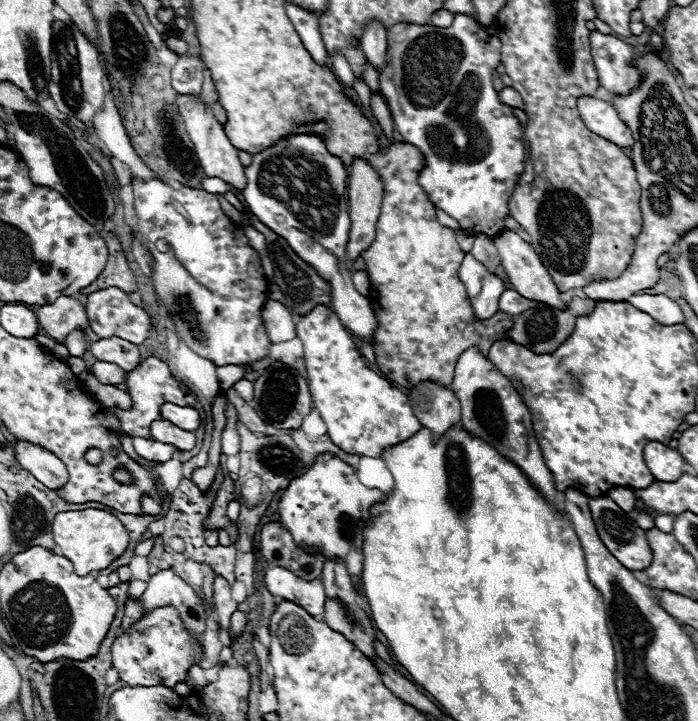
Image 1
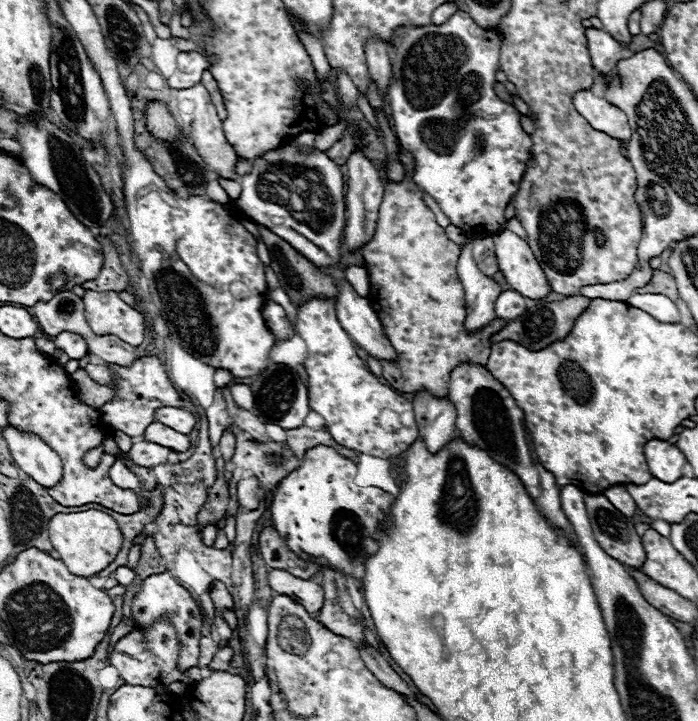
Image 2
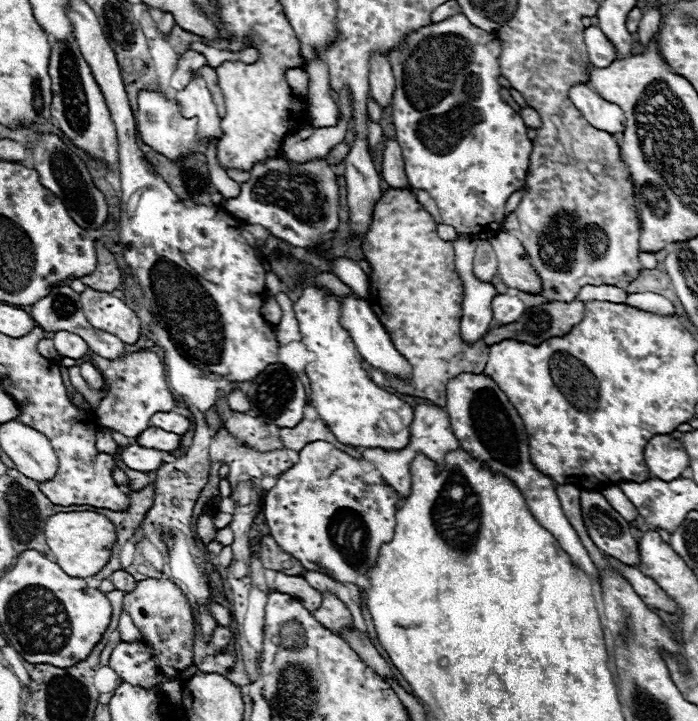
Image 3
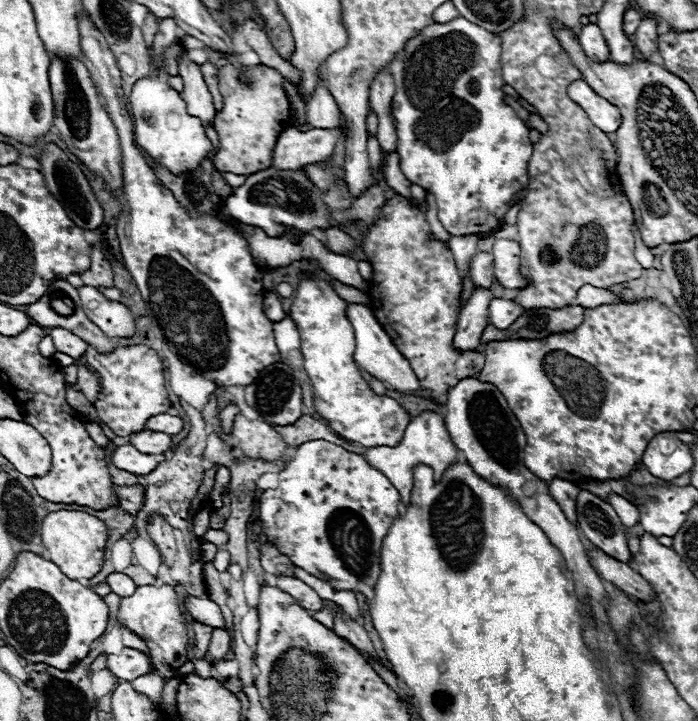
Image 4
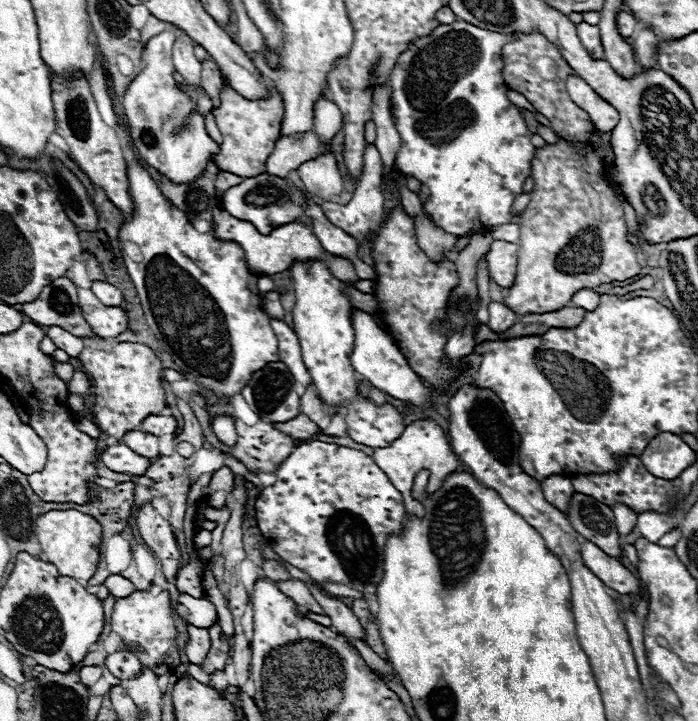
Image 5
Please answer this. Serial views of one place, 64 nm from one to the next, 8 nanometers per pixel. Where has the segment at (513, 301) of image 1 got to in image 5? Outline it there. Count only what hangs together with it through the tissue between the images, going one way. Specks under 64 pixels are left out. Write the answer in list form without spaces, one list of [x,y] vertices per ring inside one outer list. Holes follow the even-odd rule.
[[[490,302],[488,310],[490,310],[488,328],[492,328],[492,332],[496,332],[496,334],[506,332],[516,322],[516,314],[500,302]]]

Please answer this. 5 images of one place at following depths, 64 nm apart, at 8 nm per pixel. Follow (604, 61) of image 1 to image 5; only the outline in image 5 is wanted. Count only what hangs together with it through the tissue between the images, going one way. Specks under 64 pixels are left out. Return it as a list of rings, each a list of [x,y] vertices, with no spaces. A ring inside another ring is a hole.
[[[580,22],[580,24],[576,24],[576,32],[578,32],[578,38],[580,38],[582,46],[590,52],[590,56],[602,60],[604,58],[604,50],[602,50],[598,26],[590,26],[586,22]]]

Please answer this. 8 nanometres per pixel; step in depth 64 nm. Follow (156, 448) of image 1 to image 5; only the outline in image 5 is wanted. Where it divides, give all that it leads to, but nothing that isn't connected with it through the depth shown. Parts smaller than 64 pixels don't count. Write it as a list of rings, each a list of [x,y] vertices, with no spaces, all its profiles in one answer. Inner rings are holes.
[[[116,444],[116,446],[108,446],[106,450],[100,452],[100,462],[114,470],[114,472],[122,472],[122,474],[134,474],[140,476],[146,472],[146,468],[150,466],[150,460],[144,456],[138,456],[136,452],[132,452],[126,444]]]

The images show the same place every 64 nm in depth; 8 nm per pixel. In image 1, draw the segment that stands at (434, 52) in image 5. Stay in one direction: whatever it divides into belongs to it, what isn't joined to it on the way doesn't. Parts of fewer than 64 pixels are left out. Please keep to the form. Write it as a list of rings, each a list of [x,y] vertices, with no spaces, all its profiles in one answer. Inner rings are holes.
[[[456,14],[452,26],[448,28],[438,28],[438,26],[418,26],[418,24],[406,24],[400,22],[396,26],[392,26],[388,30],[388,50],[386,50],[386,60],[388,66],[386,70],[380,74],[380,94],[384,96],[392,120],[394,120],[394,128],[402,134],[406,144],[412,144],[416,148],[420,148],[422,156],[424,156],[424,168],[420,170],[418,176],[418,184],[424,188],[426,196],[430,198],[432,204],[436,204],[440,210],[444,210],[448,216],[452,216],[462,230],[468,230],[470,234],[488,234],[490,238],[498,236],[504,228],[504,218],[508,216],[508,200],[524,172],[524,158],[526,158],[526,150],[524,150],[524,130],[522,124],[518,122],[518,118],[514,116],[514,108],[508,104],[502,104],[498,98],[498,92],[492,86],[492,70],[498,68],[500,64],[500,38],[486,32],[486,28],[482,28],[480,24],[476,24],[476,20],[468,14]]]

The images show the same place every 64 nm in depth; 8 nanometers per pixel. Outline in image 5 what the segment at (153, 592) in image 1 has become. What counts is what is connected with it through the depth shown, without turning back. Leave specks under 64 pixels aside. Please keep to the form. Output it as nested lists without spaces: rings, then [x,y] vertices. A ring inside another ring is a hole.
[[[136,590],[126,598],[118,598],[110,618],[110,628],[120,636],[120,650],[132,652],[140,660],[144,670],[152,670],[154,674],[162,676],[170,674],[176,666],[180,666],[180,656],[176,648],[176,628],[168,592],[152,596],[150,592]],[[134,644],[138,644],[140,650],[136,650]]]

